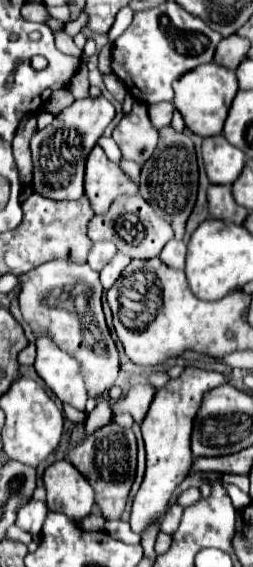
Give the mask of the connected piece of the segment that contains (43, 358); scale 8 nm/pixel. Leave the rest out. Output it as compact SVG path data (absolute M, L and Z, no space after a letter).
M48 336L36 338L38 356L34 368L46 386L62 400L78 410L86 406L86 384L80 374L80 364L70 354L60 350Z

